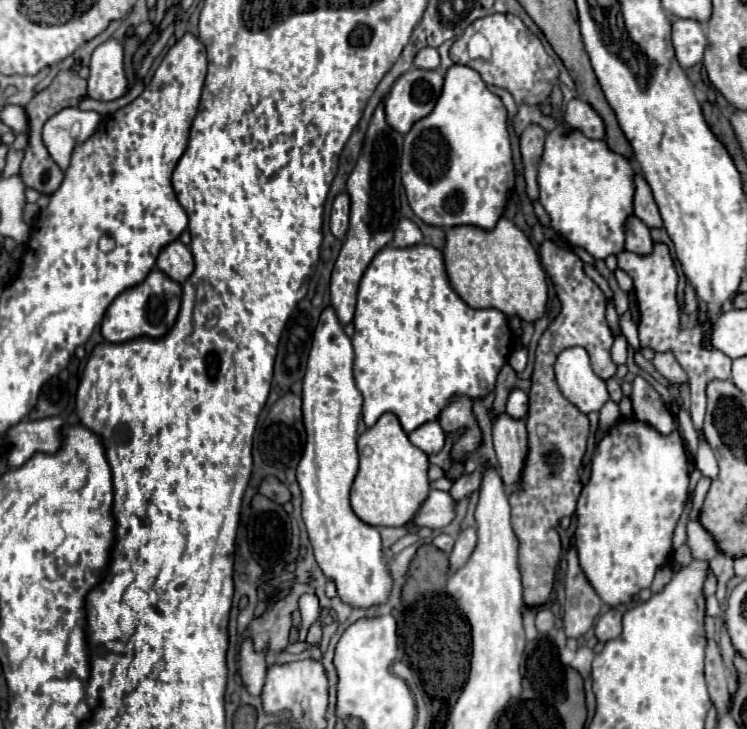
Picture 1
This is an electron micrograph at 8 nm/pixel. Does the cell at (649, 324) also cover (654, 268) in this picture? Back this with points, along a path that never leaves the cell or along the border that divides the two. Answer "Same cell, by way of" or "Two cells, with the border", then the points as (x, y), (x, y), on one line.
Same cell, by way of (650, 321)

